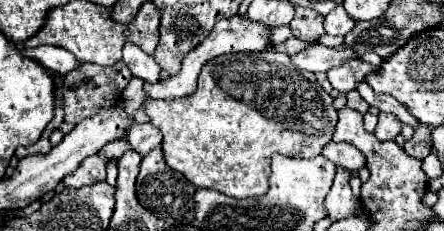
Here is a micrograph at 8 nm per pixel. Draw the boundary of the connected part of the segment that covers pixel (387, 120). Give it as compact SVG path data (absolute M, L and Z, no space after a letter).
M380 113L374 135L376 135L380 141L394 139L394 137L400 133L400 127L402 127L402 123L396 121L396 117L392 117L392 113Z

